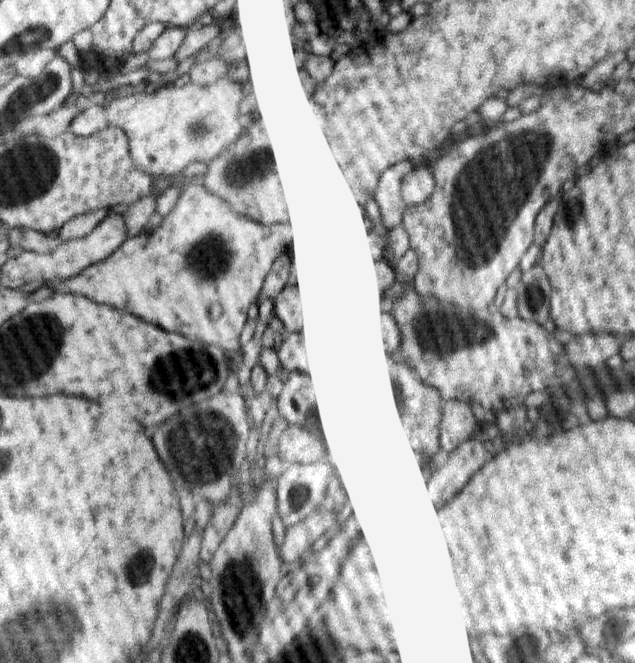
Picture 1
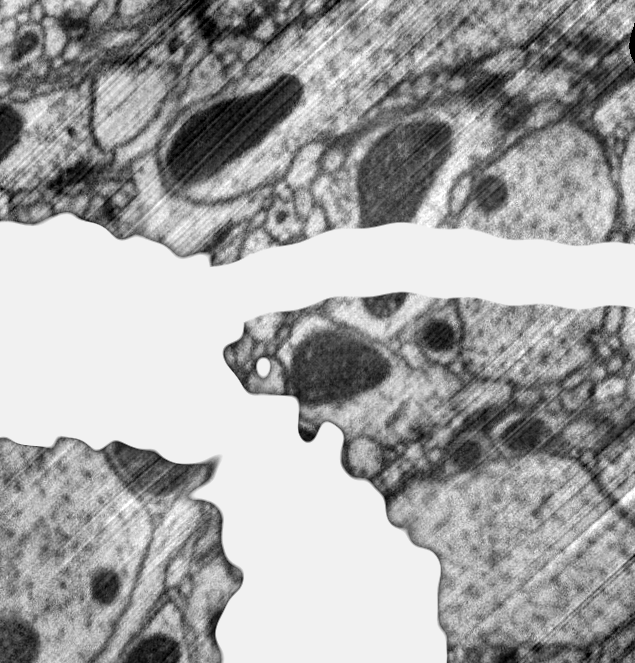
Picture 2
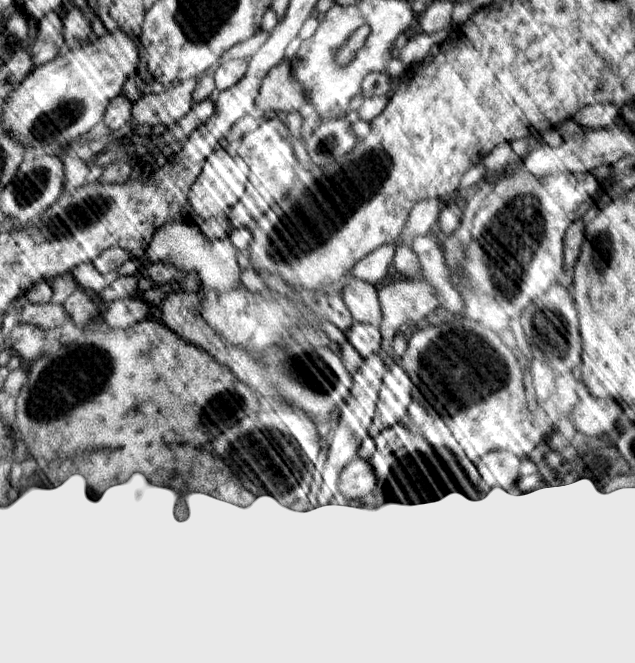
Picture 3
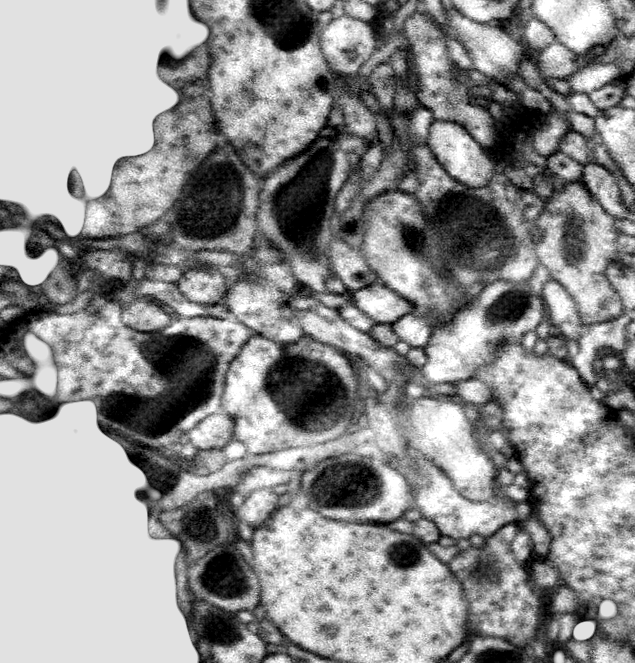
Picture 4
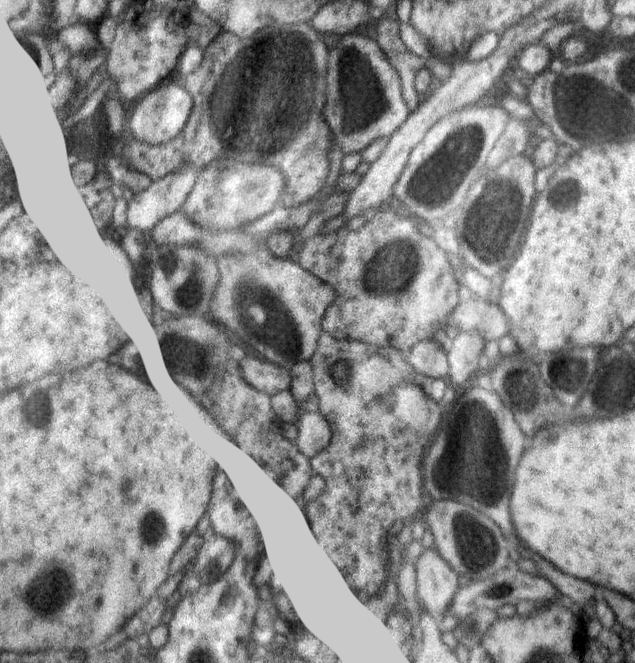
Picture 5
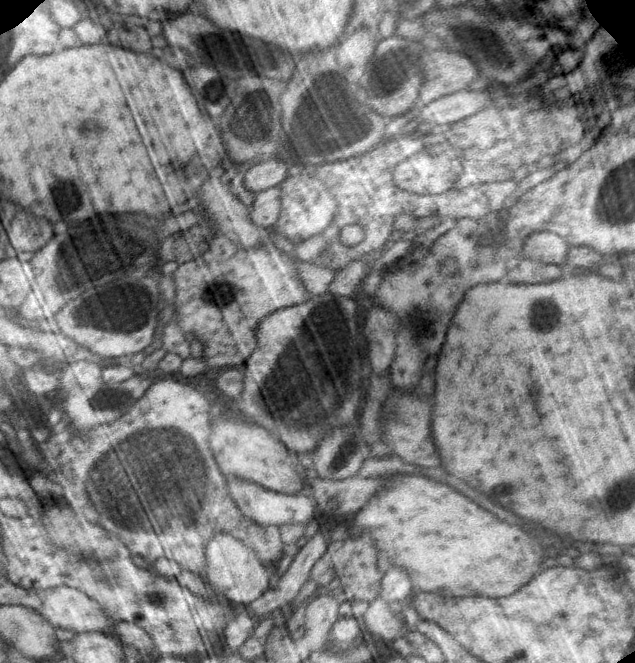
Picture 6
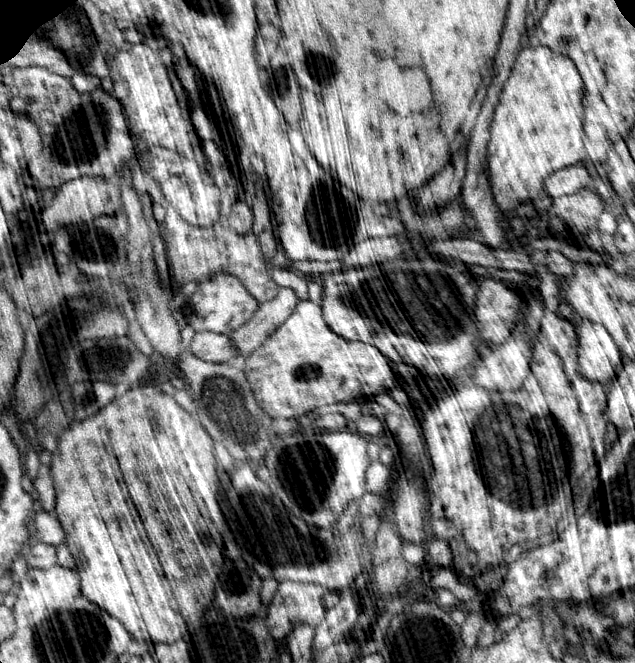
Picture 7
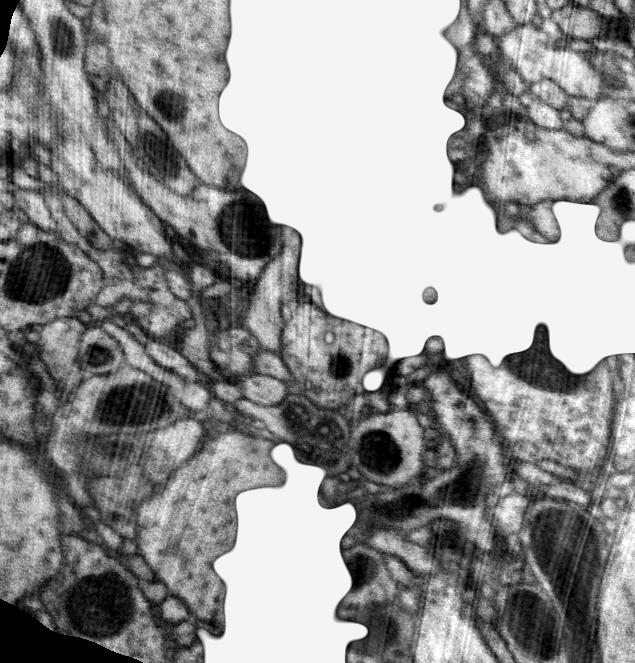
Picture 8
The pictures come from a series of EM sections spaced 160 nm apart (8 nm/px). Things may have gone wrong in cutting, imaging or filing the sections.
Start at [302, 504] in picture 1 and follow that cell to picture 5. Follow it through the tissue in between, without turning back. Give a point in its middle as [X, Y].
[314, 434]

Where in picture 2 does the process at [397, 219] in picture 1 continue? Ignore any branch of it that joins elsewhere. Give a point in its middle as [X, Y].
[306, 168]

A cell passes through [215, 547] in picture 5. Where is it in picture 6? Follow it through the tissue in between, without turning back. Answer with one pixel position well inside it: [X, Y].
[545, 247]

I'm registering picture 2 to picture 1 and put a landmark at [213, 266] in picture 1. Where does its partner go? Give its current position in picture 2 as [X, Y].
[173, 230]

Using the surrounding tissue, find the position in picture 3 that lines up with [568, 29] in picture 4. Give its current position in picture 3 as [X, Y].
[87, 106]

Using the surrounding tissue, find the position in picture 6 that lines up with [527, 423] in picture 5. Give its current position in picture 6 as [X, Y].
[268, 97]

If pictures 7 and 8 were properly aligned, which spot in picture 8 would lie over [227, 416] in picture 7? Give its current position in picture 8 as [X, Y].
[305, 436]

